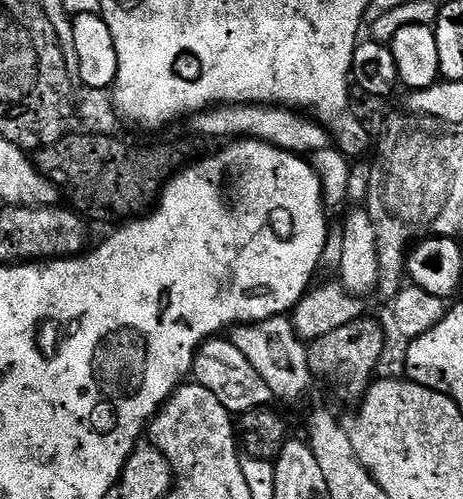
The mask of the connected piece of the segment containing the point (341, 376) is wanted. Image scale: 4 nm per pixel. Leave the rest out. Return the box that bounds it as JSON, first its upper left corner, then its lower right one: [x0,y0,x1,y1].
[308,315,384,403]

